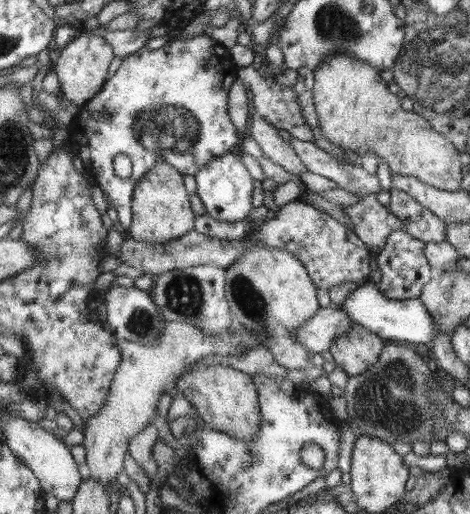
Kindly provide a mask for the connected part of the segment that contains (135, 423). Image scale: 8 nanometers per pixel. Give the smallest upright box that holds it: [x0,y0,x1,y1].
[82,321,260,485]

